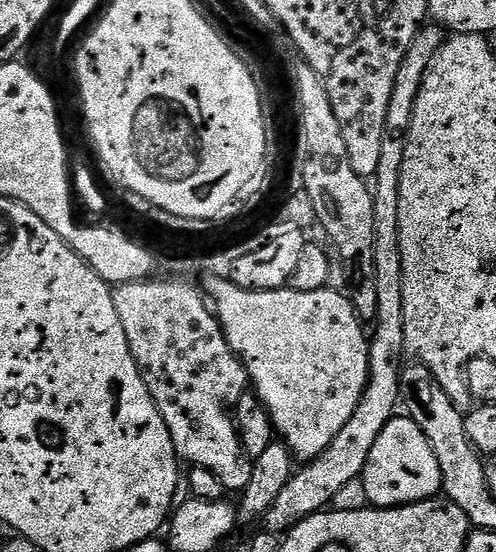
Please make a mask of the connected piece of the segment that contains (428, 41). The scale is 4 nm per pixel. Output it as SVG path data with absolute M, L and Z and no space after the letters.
M428 24L420 29L394 82L394 91L387 106L386 130L382 136L381 161L374 177L374 266L377 271L378 310L374 327L370 332L368 345L368 381L364 387L362 398L358 402L358 410L350 414L350 422L338 430L338 438L326 446L321 456L309 460L301 470L293 471L290 482L286 482L282 494L274 498L274 506L270 506L264 515L262 524L269 532L286 534L298 522L310 518L315 512L323 512L329 507L338 494L349 482L361 479L364 475L366 458L370 458L370 450L374 450L374 442L378 442L378 434L386 430L398 412L400 404L400 374L406 357L406 306L402 298L402 260L401 240L398 230L398 186L401 185L402 162L405 161L405 142L407 140L417 95L428 67L444 45L445 29L441 25Z

